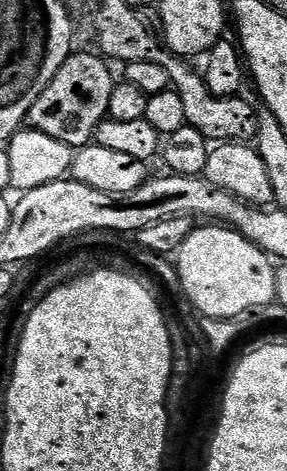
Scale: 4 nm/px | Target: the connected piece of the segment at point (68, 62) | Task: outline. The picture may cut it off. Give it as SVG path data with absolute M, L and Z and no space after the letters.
M74 51L65 59L53 81L35 98L35 106L31 106L27 117L32 131L47 134L47 138L55 138L74 150L85 147L96 137L98 126L108 117L115 83L110 65L90 52Z

